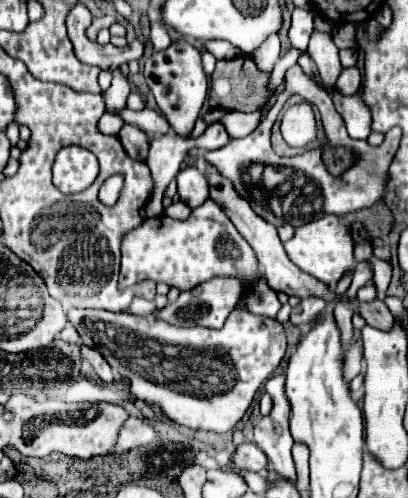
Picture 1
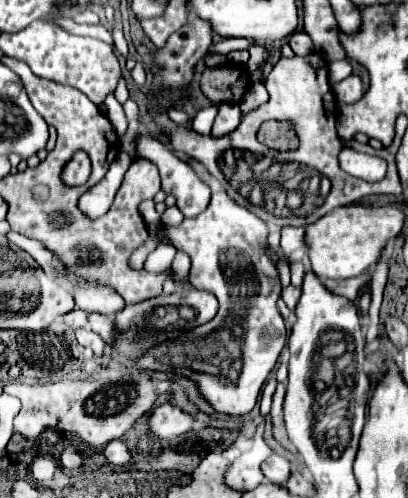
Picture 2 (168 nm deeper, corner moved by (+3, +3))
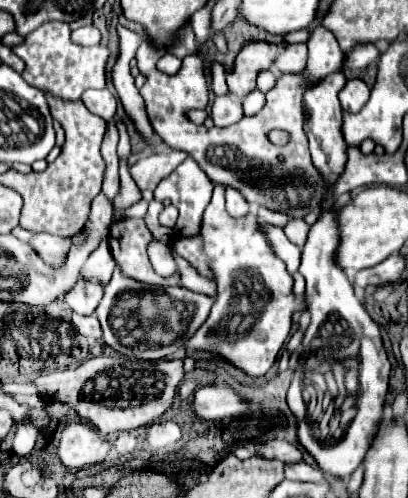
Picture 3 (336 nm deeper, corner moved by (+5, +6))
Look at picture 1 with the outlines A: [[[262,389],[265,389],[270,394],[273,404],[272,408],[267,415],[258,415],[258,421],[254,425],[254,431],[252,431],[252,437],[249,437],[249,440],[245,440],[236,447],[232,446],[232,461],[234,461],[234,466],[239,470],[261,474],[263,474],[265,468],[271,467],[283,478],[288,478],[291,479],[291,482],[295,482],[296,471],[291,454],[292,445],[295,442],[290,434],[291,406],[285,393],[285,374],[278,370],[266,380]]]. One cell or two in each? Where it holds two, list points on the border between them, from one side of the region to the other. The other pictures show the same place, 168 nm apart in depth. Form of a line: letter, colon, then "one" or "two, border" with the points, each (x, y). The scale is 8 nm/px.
A: two, border (248, 440), (252, 441), (259, 448), (270, 466)

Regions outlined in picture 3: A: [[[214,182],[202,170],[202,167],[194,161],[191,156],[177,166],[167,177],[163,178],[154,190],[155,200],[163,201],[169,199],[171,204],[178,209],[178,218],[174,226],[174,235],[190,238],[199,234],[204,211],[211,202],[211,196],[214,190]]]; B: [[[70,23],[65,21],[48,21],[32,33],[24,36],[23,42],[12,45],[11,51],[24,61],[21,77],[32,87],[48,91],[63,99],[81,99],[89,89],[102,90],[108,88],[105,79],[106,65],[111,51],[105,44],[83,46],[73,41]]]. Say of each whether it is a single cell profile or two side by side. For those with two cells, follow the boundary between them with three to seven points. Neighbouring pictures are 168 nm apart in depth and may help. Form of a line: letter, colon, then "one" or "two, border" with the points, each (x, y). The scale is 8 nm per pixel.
A: one
B: one

